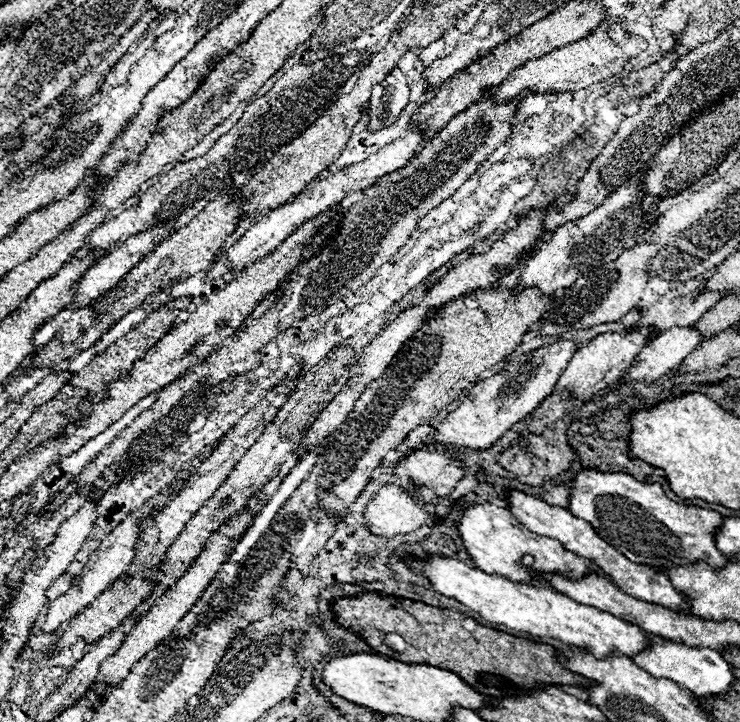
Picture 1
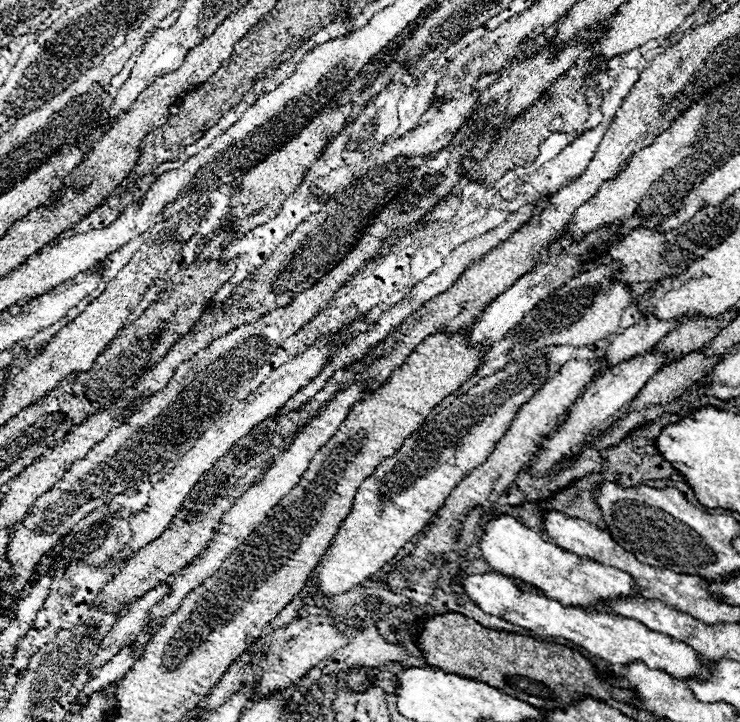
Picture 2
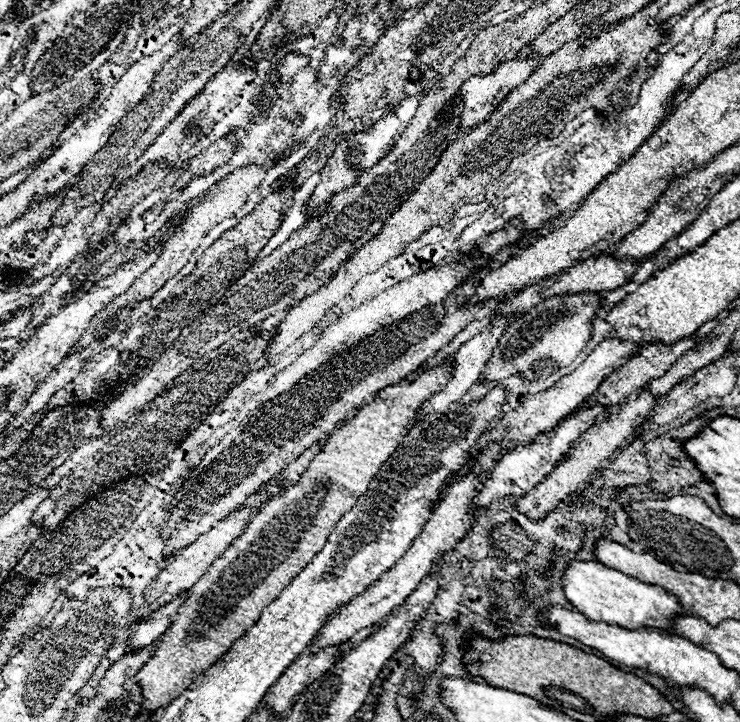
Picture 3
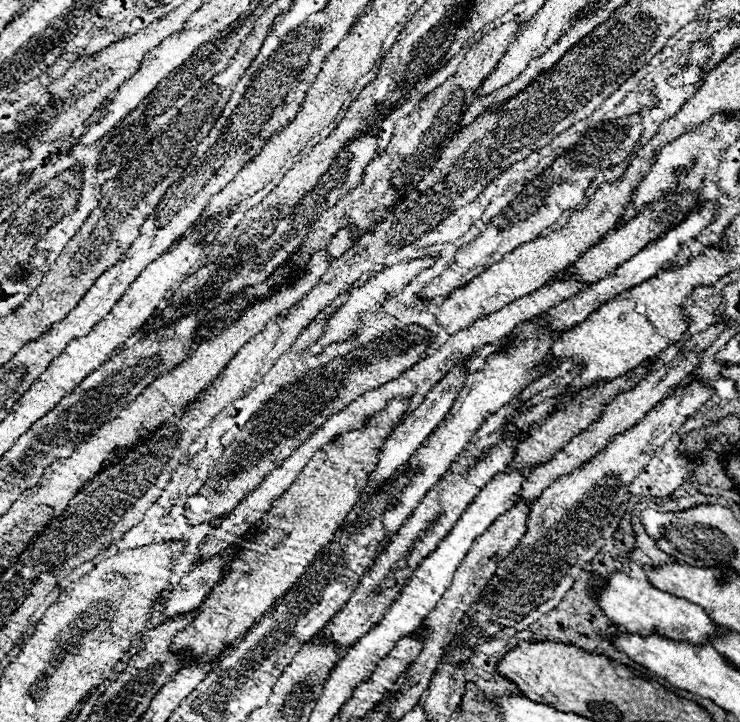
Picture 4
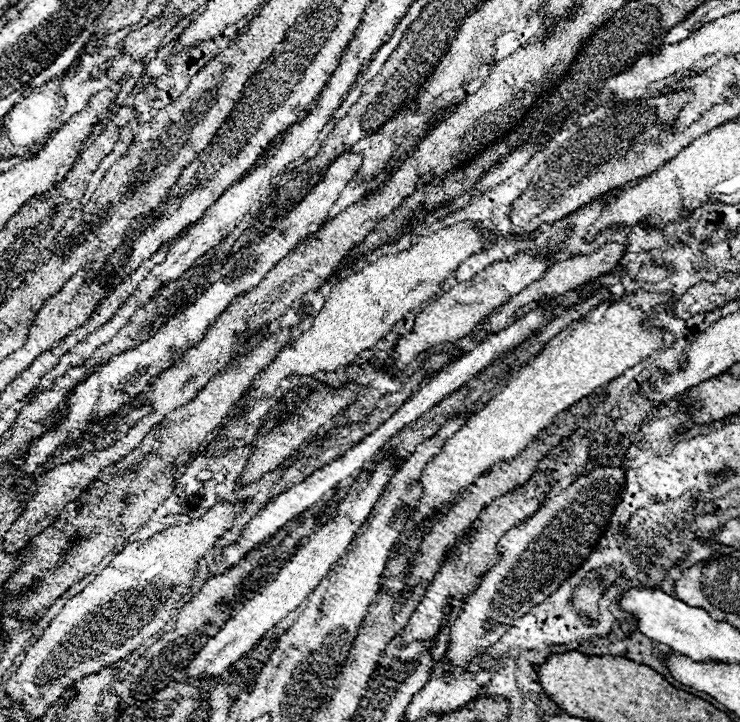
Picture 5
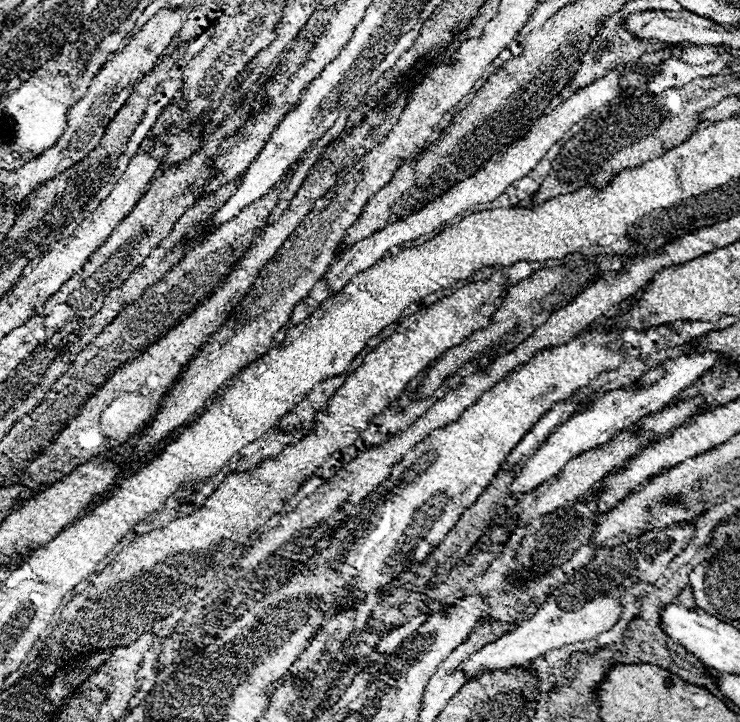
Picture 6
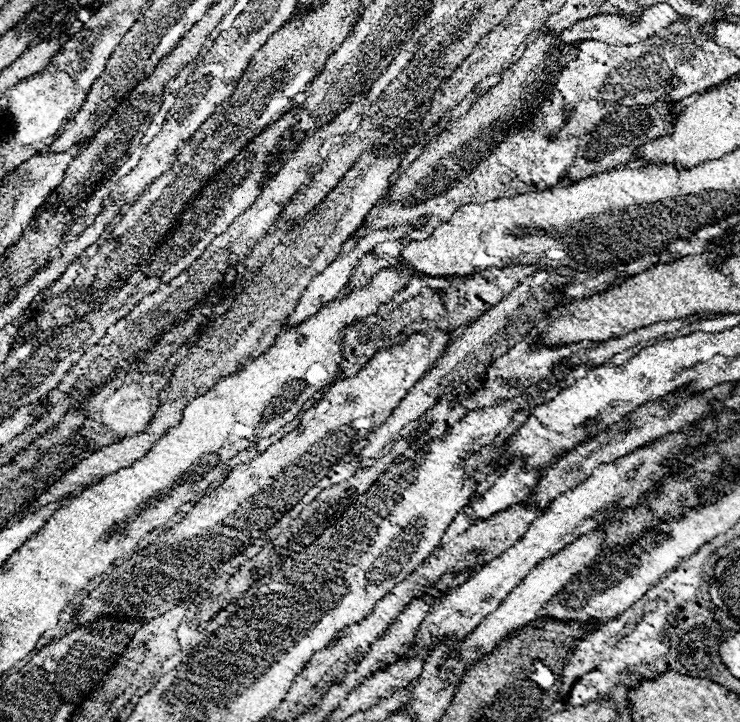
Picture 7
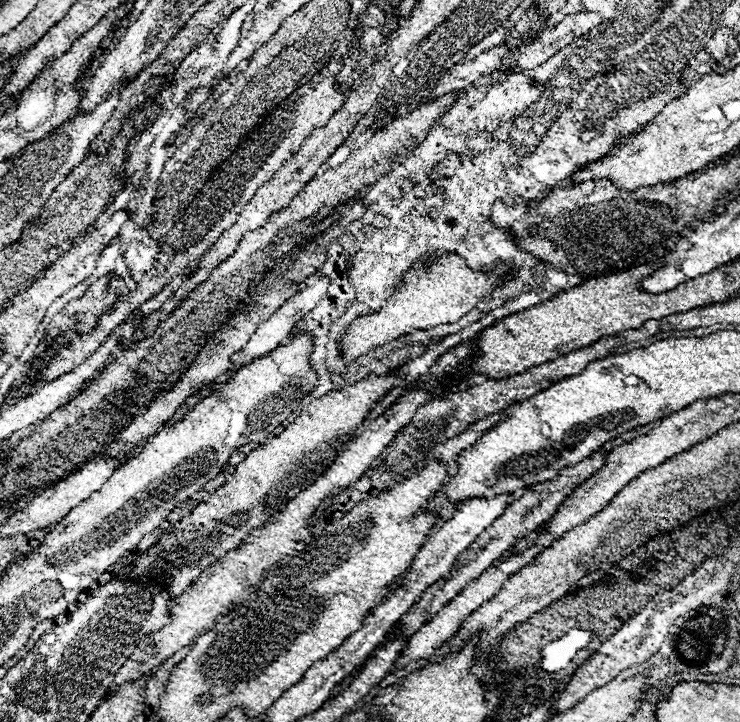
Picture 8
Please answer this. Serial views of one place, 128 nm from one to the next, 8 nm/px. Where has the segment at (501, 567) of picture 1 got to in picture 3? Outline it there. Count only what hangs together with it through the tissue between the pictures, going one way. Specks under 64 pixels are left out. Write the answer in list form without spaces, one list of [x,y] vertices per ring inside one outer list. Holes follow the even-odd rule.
[[[572,560],[562,574],[562,588],[564,596],[580,614],[586,614],[594,622],[612,622],[630,630],[642,626],[668,628],[670,618],[682,612],[678,600],[674,596],[668,596],[660,586],[644,584],[600,562]]]

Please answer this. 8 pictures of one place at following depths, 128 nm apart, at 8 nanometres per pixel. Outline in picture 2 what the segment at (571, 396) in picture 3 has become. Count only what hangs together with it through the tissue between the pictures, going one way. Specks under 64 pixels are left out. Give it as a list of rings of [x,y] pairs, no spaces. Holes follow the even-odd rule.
[[[654,316],[626,328],[622,334],[614,336],[614,342],[606,350],[606,362],[608,368],[620,364],[620,360],[626,360],[630,356],[636,356],[638,352],[644,352],[646,348],[652,348],[660,342],[660,338],[666,336],[666,332],[678,328],[684,322],[684,318],[676,320],[658,320]]]

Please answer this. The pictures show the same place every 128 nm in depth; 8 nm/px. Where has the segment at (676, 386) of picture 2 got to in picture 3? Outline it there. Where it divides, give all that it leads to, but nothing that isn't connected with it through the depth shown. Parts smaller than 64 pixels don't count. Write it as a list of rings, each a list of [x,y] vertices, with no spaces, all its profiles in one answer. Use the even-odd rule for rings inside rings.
[[[646,388],[638,390],[634,396],[626,396],[624,402],[620,402],[618,406],[614,406],[608,416],[594,424],[594,428],[590,428],[590,432],[584,432],[576,442],[574,446],[570,448],[568,452],[568,458],[562,460],[554,472],[550,472],[550,476],[546,476],[546,480],[542,480],[542,484],[538,484],[534,490],[530,490],[524,498],[520,498],[518,502],[518,510],[520,512],[528,512],[532,518],[540,518],[544,512],[552,510],[558,502],[562,502],[570,492],[578,490],[584,482],[588,482],[588,476],[592,476],[602,464],[606,458],[610,458],[614,454],[614,450],[618,450],[626,440],[628,436],[634,434],[634,430],[652,414],[652,408],[654,404],[658,402],[660,398],[654,398],[650,396],[650,392]]]

